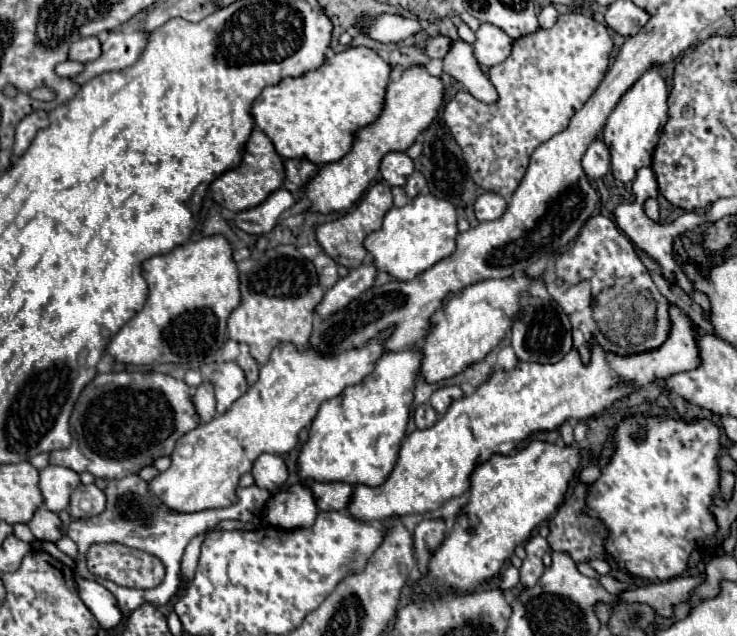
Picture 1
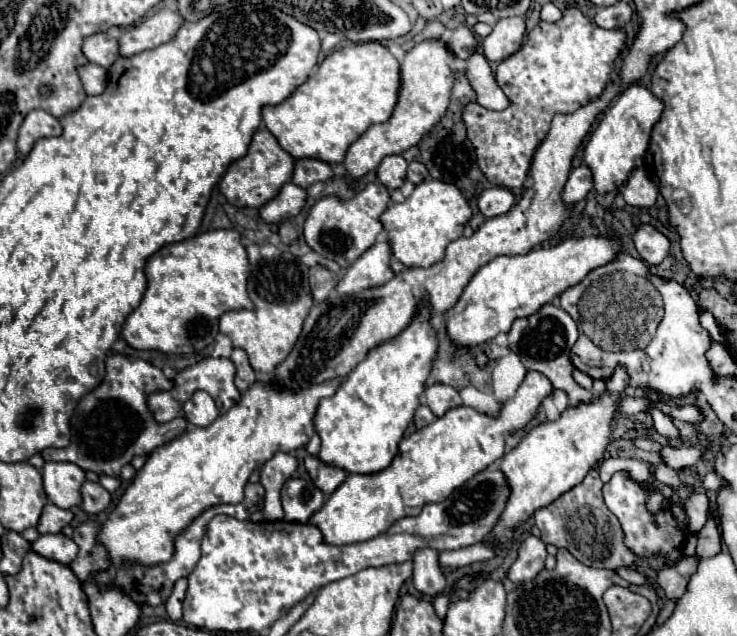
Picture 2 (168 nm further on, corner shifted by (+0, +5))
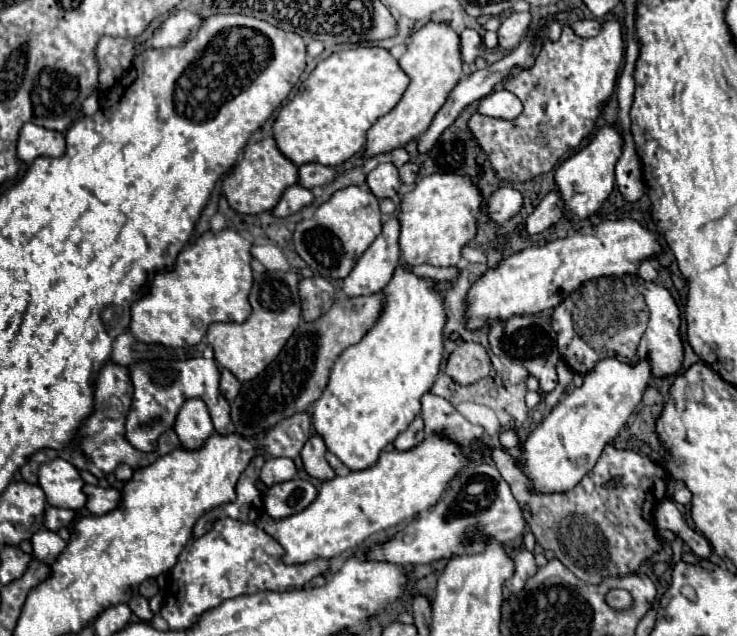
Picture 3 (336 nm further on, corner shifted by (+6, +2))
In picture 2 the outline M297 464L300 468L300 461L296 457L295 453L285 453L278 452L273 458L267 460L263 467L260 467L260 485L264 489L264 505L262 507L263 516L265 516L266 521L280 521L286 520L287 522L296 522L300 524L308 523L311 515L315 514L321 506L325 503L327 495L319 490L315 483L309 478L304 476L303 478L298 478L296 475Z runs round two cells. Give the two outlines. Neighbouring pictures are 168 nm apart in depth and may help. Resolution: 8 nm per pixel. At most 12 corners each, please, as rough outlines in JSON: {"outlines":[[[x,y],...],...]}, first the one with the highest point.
{"outlines":[[[278,452],[260,467],[266,521],[284,520],[280,490],[294,477],[295,453]],[[288,478],[280,501],[287,522],[305,524],[327,495],[309,478]]]}

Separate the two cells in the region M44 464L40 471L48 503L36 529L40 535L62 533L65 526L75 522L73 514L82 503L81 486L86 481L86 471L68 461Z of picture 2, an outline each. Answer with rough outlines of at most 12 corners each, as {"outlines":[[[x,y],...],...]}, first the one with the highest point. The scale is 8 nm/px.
{"outlines":[[[68,461],[40,470],[48,502],[79,509],[86,471]],[[52,502],[43,507],[36,529],[40,535],[62,533],[74,524],[75,510]]]}

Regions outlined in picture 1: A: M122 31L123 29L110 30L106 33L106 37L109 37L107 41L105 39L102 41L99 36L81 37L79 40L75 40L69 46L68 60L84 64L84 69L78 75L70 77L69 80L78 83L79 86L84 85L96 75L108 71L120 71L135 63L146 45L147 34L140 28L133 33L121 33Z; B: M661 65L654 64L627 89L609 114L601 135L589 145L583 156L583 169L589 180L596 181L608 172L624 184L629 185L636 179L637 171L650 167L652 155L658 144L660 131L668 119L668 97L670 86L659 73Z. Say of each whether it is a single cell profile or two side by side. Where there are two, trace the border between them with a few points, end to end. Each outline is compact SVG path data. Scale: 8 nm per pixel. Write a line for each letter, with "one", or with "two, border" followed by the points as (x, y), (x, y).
A: two, border (102, 41), (99, 55), (84, 64)
B: two, border (602, 135), (602, 140), (610, 151), (610, 171)

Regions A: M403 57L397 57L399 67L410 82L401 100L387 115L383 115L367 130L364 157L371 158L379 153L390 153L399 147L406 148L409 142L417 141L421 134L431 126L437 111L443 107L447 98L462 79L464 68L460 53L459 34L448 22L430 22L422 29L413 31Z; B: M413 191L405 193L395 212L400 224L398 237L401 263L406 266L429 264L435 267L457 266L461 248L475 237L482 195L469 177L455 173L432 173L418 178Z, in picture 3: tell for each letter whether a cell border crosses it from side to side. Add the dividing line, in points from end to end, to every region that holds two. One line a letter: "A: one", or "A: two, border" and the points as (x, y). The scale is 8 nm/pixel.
A: one
B: one

